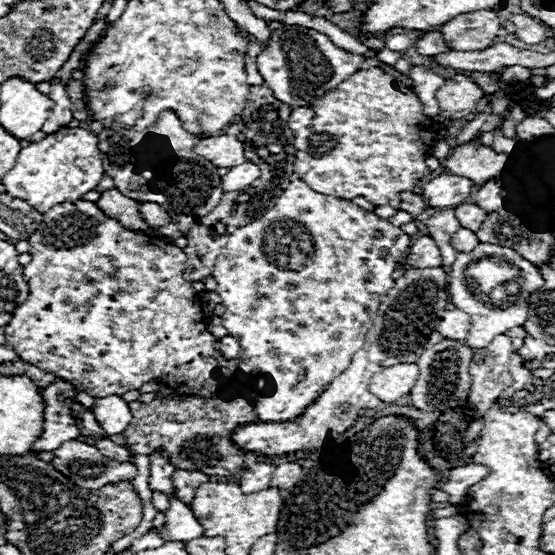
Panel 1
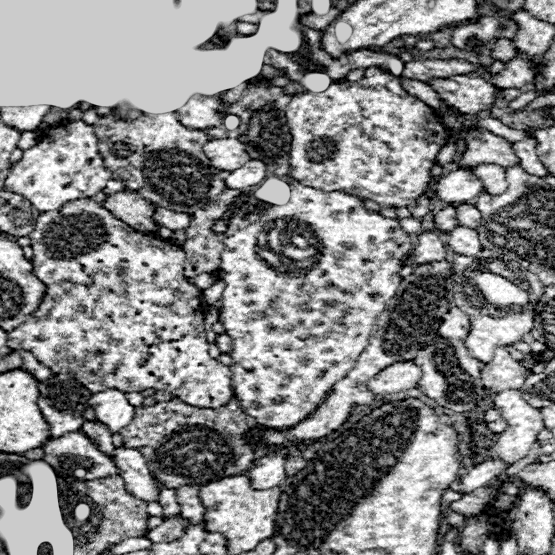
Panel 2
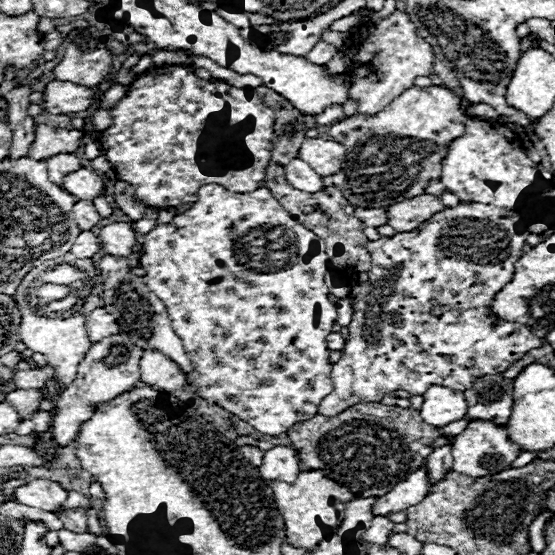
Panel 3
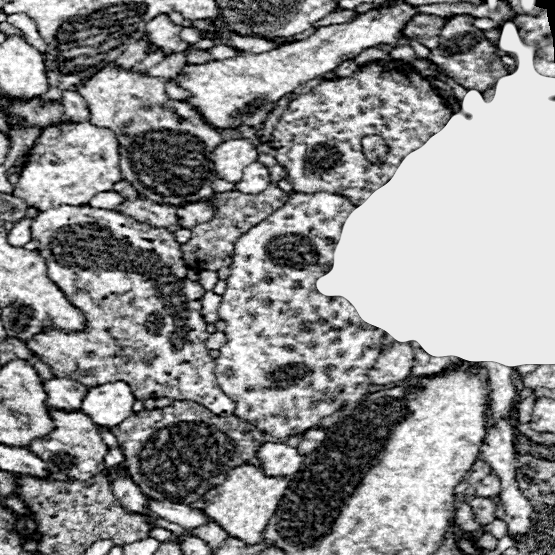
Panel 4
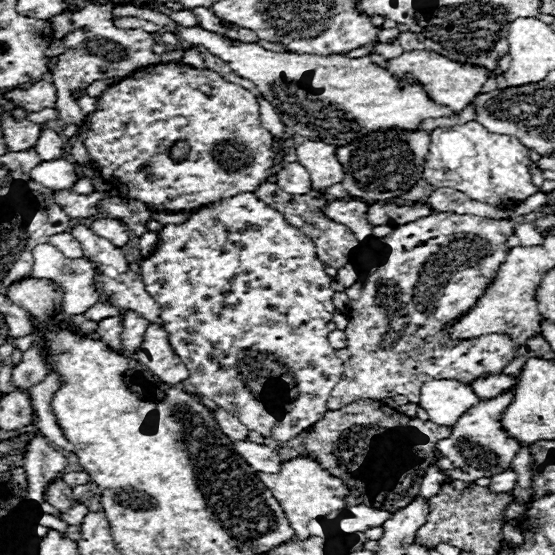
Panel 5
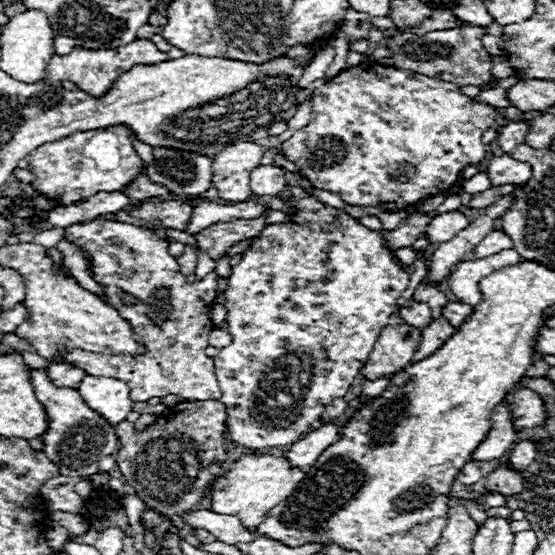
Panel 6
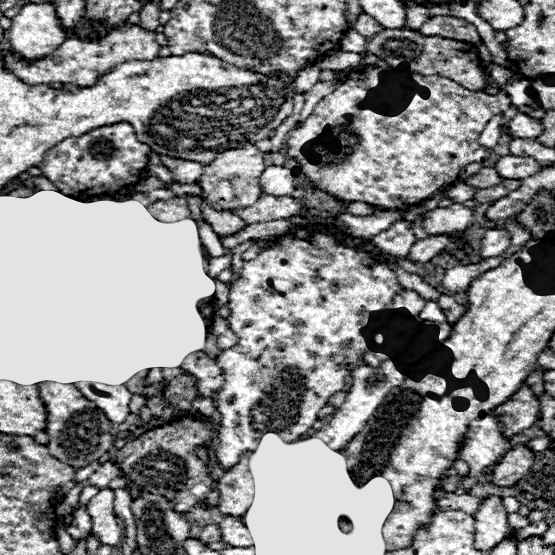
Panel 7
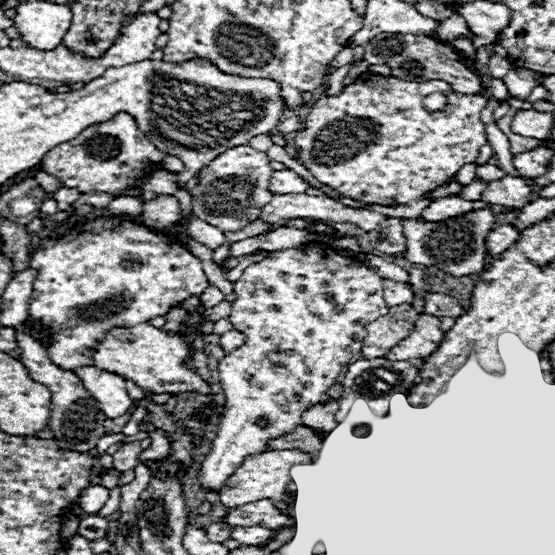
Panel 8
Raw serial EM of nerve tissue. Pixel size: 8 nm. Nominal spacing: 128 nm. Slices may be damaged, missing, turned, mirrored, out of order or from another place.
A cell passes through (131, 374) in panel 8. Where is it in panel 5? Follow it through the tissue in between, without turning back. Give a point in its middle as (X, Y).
(508, 308)

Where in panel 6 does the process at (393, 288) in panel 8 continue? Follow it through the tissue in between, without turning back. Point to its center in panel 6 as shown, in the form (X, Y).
(417, 314)

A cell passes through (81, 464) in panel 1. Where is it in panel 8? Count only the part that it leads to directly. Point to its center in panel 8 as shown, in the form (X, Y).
(76, 420)

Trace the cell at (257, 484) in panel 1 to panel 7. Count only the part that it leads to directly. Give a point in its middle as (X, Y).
(370, 386)

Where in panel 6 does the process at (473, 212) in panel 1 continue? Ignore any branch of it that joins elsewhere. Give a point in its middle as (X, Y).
(486, 199)

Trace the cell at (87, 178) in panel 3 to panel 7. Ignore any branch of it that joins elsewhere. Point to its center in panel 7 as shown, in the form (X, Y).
(507, 167)

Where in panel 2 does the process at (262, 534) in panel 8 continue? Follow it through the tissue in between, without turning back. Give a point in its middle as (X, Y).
(139, 481)

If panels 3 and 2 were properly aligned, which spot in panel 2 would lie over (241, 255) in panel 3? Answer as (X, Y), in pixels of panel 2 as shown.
(313, 255)

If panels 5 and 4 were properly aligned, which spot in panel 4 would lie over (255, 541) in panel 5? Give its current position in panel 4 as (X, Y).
(299, 541)

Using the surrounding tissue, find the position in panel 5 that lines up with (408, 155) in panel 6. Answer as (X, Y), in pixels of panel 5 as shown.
(146, 155)

